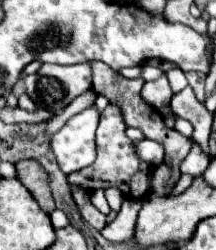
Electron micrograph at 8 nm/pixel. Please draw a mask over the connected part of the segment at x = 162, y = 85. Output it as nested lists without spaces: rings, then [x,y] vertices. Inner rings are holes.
[[[160,76],[158,80],[146,82],[142,88],[142,100],[148,102],[156,110],[162,110],[164,106],[168,106],[170,98],[172,98],[172,88],[170,88],[166,76]]]

